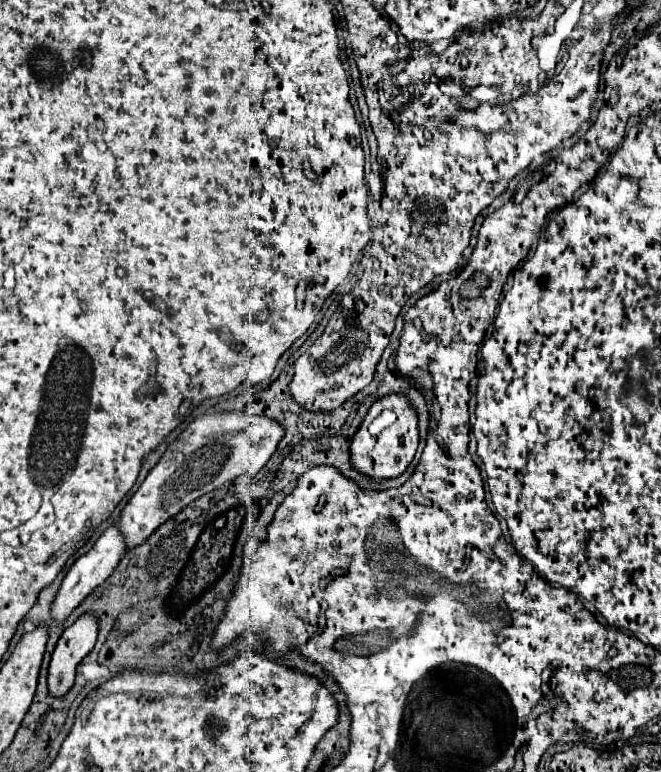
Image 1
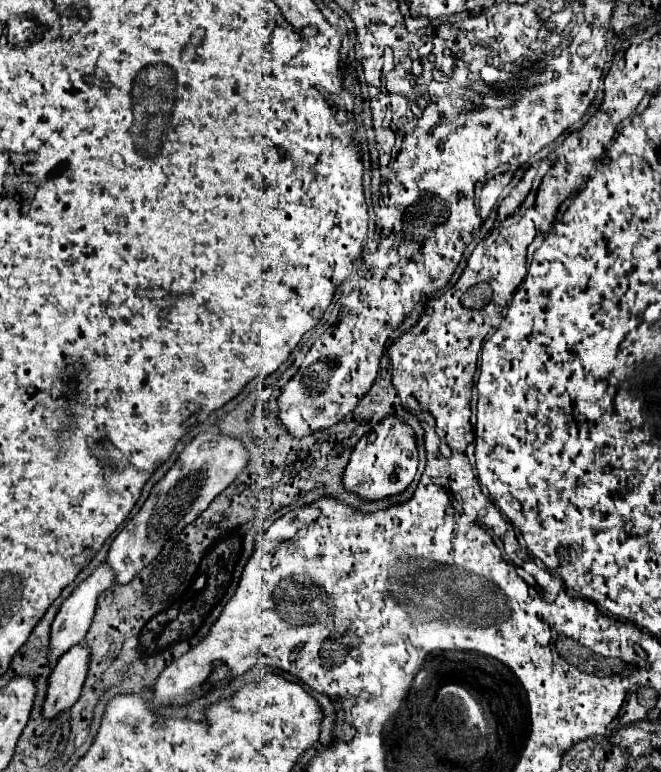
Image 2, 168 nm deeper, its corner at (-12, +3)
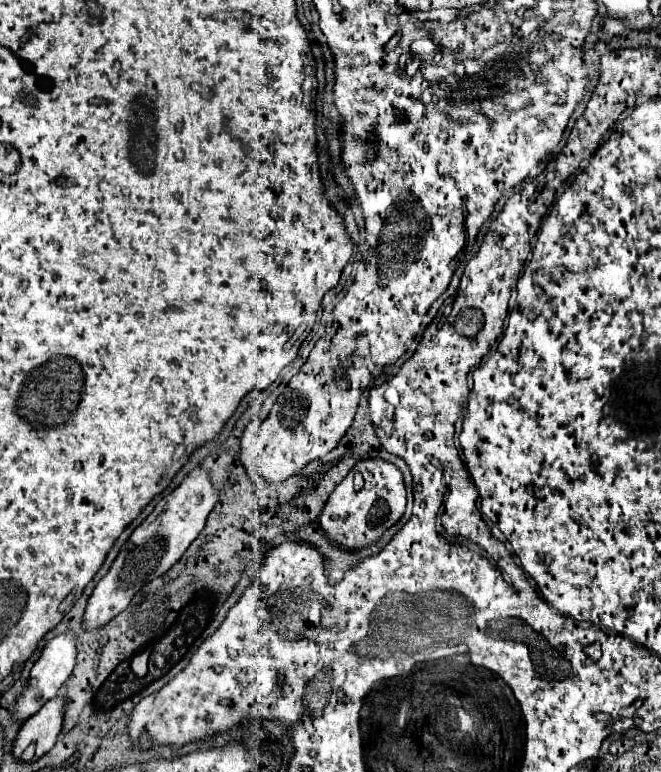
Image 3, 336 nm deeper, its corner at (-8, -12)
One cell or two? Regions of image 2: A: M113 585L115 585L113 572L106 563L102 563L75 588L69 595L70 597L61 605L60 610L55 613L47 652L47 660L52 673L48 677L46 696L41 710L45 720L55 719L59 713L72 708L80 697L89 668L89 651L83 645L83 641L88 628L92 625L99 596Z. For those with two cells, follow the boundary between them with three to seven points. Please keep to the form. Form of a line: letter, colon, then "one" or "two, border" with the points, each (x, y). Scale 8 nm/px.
A: two, border (82, 643), (72, 646), (54, 664), (52, 669)

